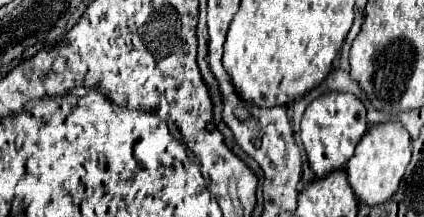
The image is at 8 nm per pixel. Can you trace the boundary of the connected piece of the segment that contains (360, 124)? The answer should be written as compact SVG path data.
M323 94L313 100L301 120L301 140L309 158L309 166L317 178L333 170L343 170L353 156L359 140L367 130L365 106L353 94Z

